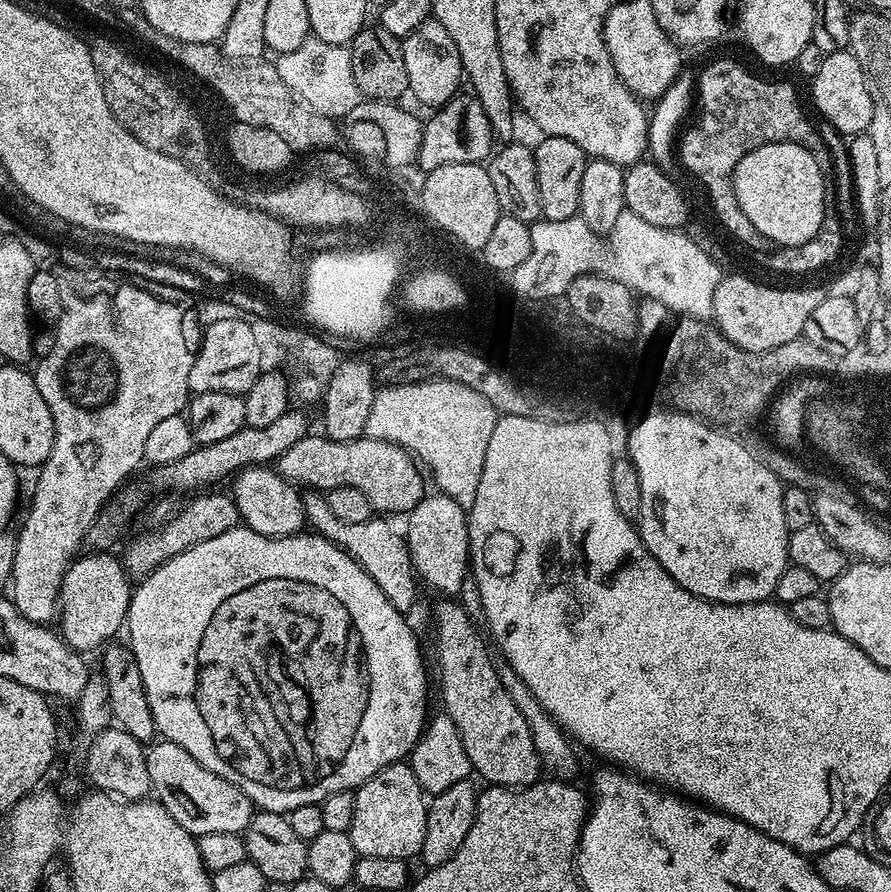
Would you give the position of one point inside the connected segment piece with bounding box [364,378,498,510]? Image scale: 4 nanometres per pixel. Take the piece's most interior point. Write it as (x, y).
(446, 426)

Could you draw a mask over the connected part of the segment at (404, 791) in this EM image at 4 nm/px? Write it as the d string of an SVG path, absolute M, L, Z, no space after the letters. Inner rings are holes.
M411 763L386 766L361 788L355 789L355 793L354 822L347 834L354 842L357 857L398 858L405 862L411 861L411 856L419 857L426 838L429 801L418 778L414 778Z

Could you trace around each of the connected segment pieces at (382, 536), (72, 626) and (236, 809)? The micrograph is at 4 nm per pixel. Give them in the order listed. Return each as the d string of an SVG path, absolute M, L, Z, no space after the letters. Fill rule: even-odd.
M316 490L303 493L304 517L313 533L327 538L332 544L337 544L346 554L350 554L378 582L378 590L390 598L392 605L398 611L408 614L416 604L416 588L418 577L412 568L412 559L408 553L408 541L403 535L396 533L396 528L388 518L373 518L366 522L346 522L338 518L334 510L330 510L327 495Z
M108 552L84 555L77 555L62 578L58 632L68 647L75 648L81 654L88 654L91 648L99 649L109 643L115 637L112 635L125 627L134 588L123 563L117 557L115 560Z
M160 738L147 745L144 757L155 799L167 810L170 818L178 822L178 826L182 826L193 836L243 833L252 821L252 799L238 790L238 786L226 782L226 778L214 774L214 770L206 770L206 766L202 766L202 762L182 750L182 746Z

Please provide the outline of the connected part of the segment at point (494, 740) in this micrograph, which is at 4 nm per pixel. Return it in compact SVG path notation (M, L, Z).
M452 598L439 601L436 608L436 658L440 662L440 694L444 698L443 711L458 726L458 734L466 746L466 754L472 763L472 771L478 777L488 780L489 785L501 788L527 788L529 784L541 779L542 765L540 755L534 746L534 738L530 734L530 726L526 726L526 718L522 718L522 710L514 706L514 698L502 686L500 675L496 669L494 656L488 653L480 632L476 629L477 621L469 616L463 604Z

